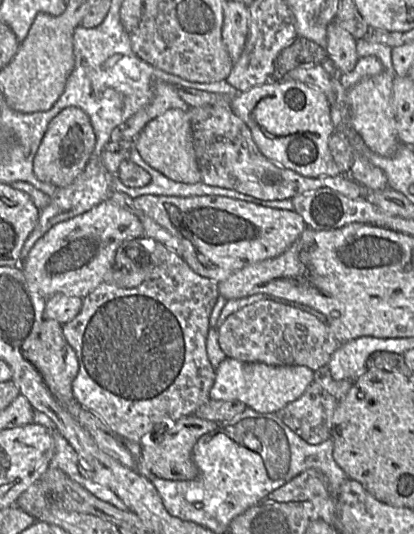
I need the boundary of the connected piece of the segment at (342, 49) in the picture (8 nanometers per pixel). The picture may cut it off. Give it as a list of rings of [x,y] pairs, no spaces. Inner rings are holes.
[[[334,22],[326,27],[327,56],[335,64],[338,73],[351,72],[359,59],[356,51],[357,40]]]

